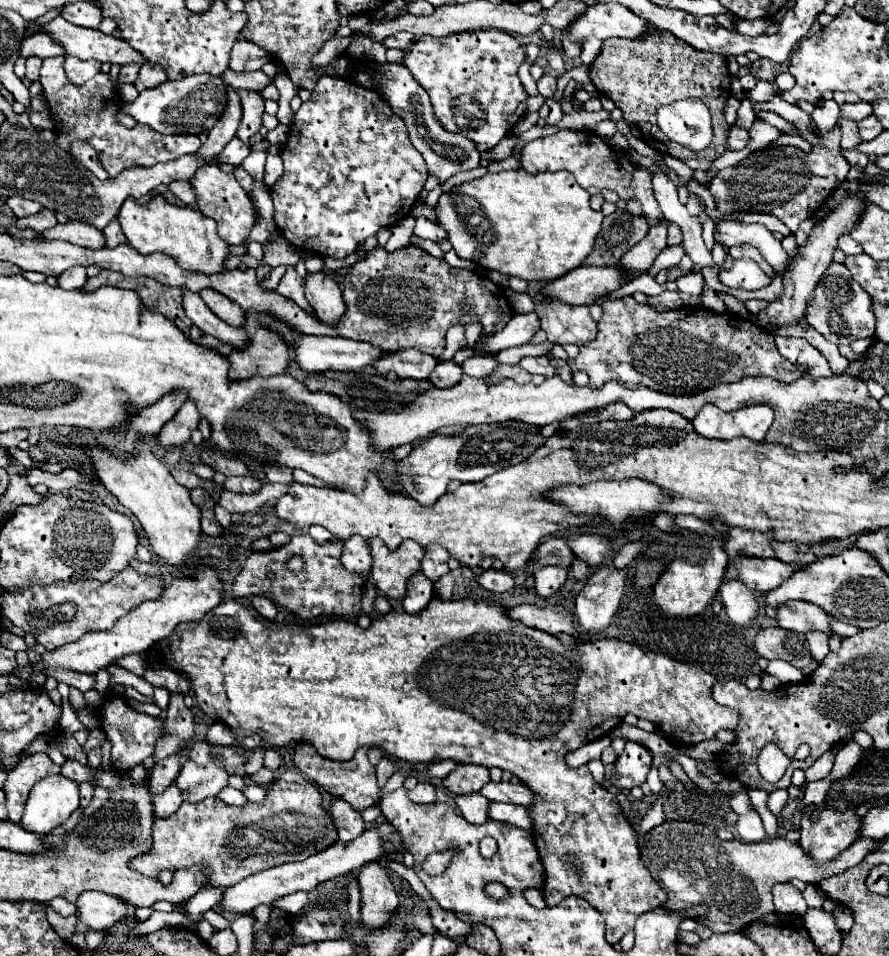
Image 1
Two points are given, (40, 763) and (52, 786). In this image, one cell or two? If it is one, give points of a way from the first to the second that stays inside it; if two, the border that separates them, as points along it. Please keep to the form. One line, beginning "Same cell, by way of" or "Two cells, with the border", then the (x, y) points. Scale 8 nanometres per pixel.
Two cells, with the border (20, 822), (32, 787), (40, 779), (61, 774)

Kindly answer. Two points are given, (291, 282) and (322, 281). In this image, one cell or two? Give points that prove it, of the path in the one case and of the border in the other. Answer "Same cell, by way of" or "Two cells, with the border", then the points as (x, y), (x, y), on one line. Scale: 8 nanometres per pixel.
Two cells, with the border (304, 278), (304, 293), (306, 299), (308, 300), (308, 303), (310, 303), (310, 305), (312, 306), (313, 315)

